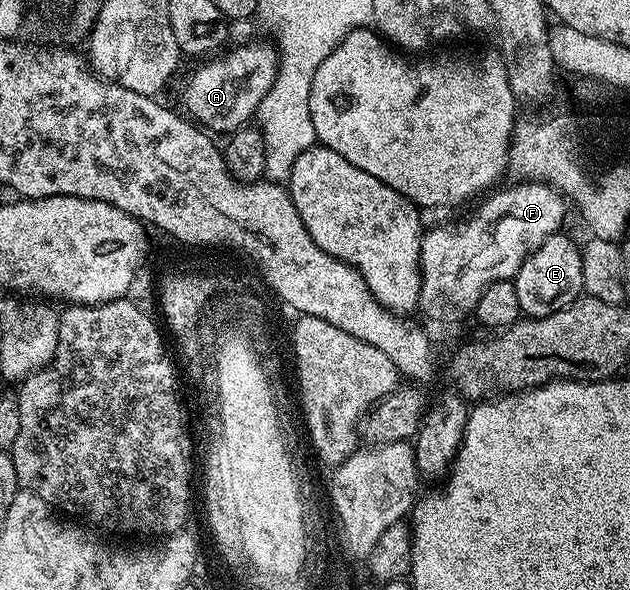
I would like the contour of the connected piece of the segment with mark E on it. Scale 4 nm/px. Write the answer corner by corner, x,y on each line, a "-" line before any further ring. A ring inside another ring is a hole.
566,231
548,235
540,243
540,247
536,247
536,251
527,257
512,280
516,287
516,296
520,298
520,307
526,317
543,317
552,315
552,311
560,311
560,307
572,303
584,293
582,251
579,242
574,242

